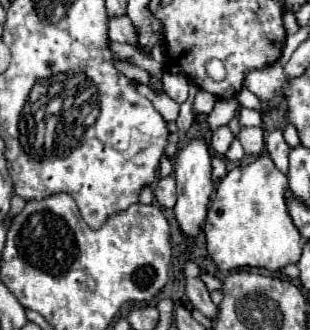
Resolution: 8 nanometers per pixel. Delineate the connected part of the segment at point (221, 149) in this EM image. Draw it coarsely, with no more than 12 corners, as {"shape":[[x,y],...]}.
{"shape":[[218,127],[210,139],[210,147],[224,155],[234,135],[228,127]]}

